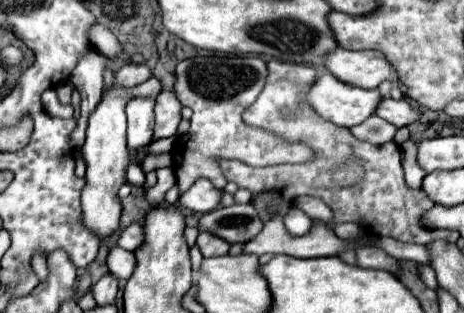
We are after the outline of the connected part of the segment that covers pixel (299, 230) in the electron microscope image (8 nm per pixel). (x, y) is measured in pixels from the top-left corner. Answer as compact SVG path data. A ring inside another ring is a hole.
M291 207L291 211L283 217L283 223L285 223L285 229L287 233L299 237L299 235L305 235L309 233L311 229L311 217L303 211L299 211L297 207Z

